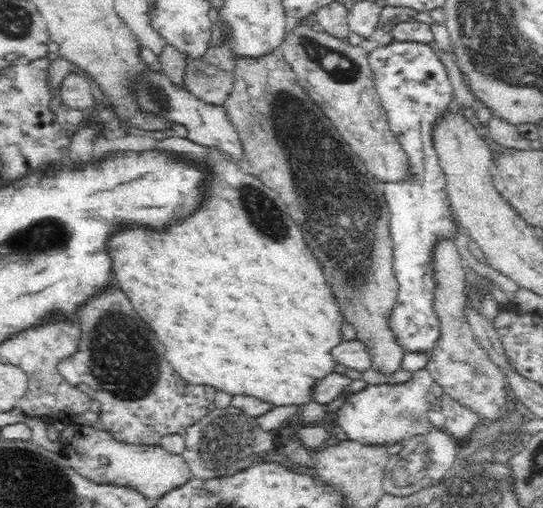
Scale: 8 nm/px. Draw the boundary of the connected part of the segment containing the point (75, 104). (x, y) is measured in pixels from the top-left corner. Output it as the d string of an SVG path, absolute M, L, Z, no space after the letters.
M71 72L63 78L56 96L60 98L66 108L70 107L82 111L96 107L91 88L92 85L81 74Z

